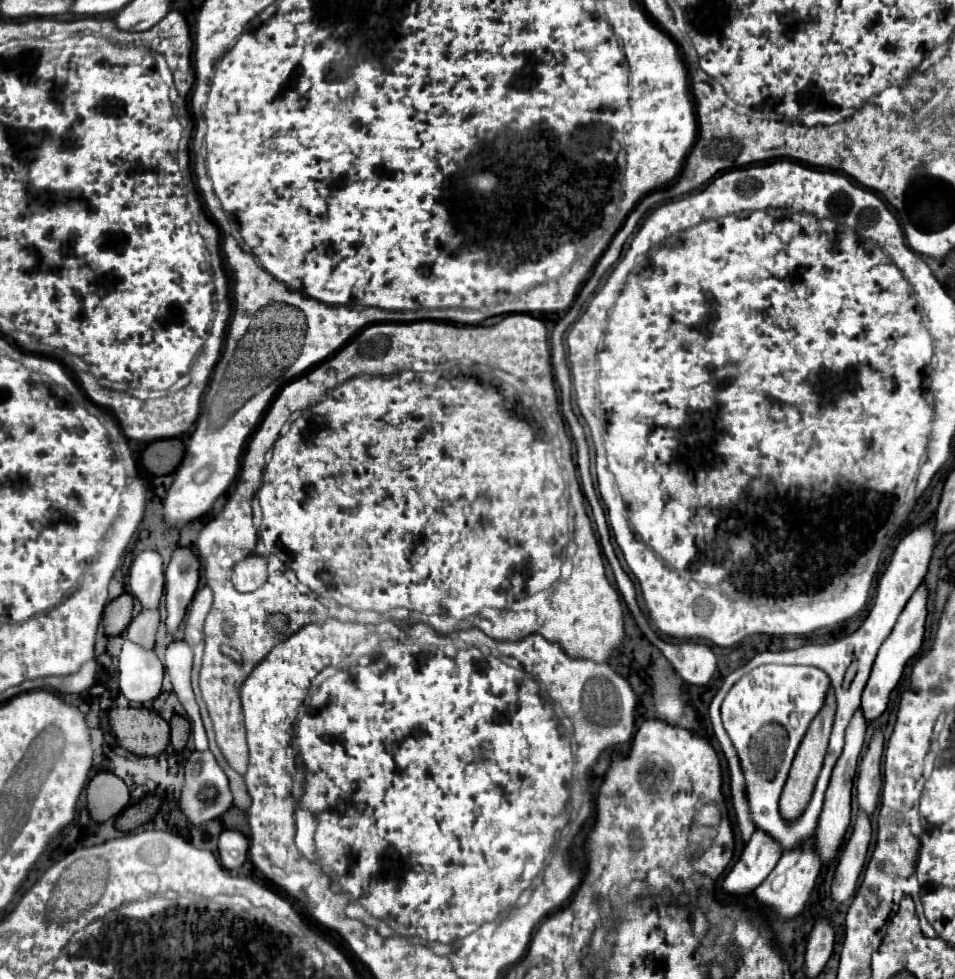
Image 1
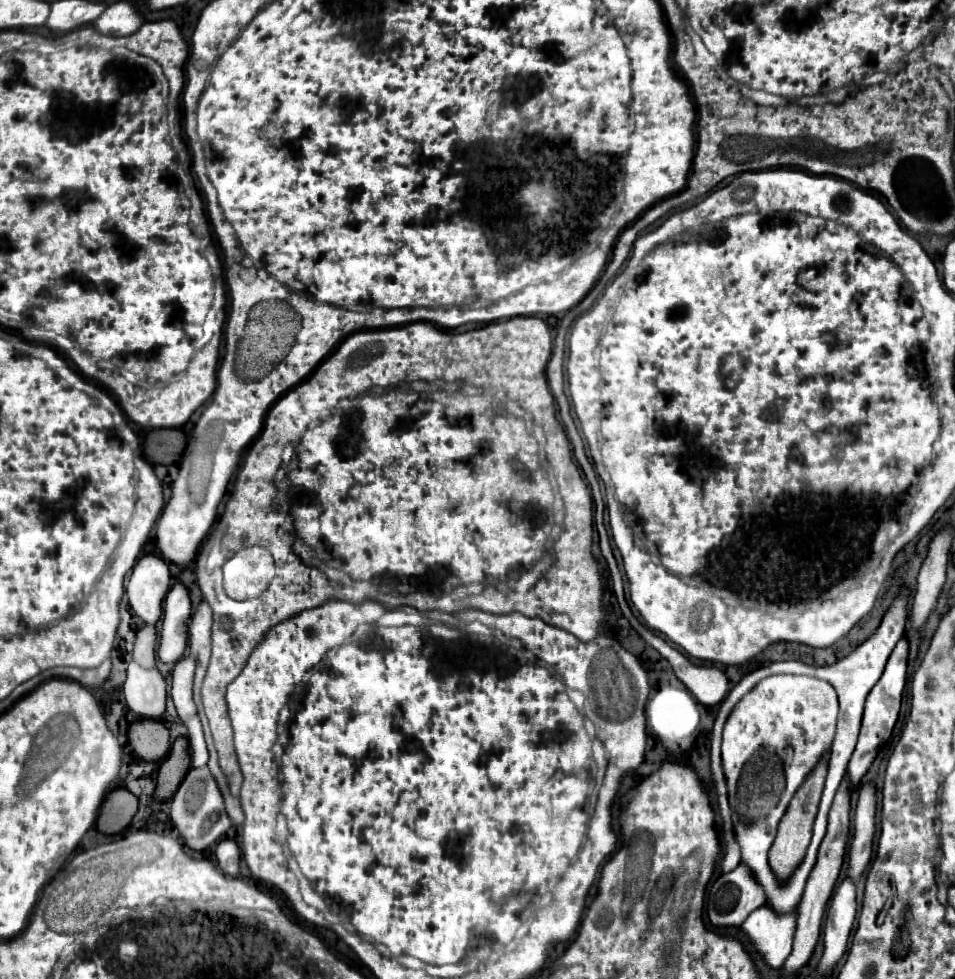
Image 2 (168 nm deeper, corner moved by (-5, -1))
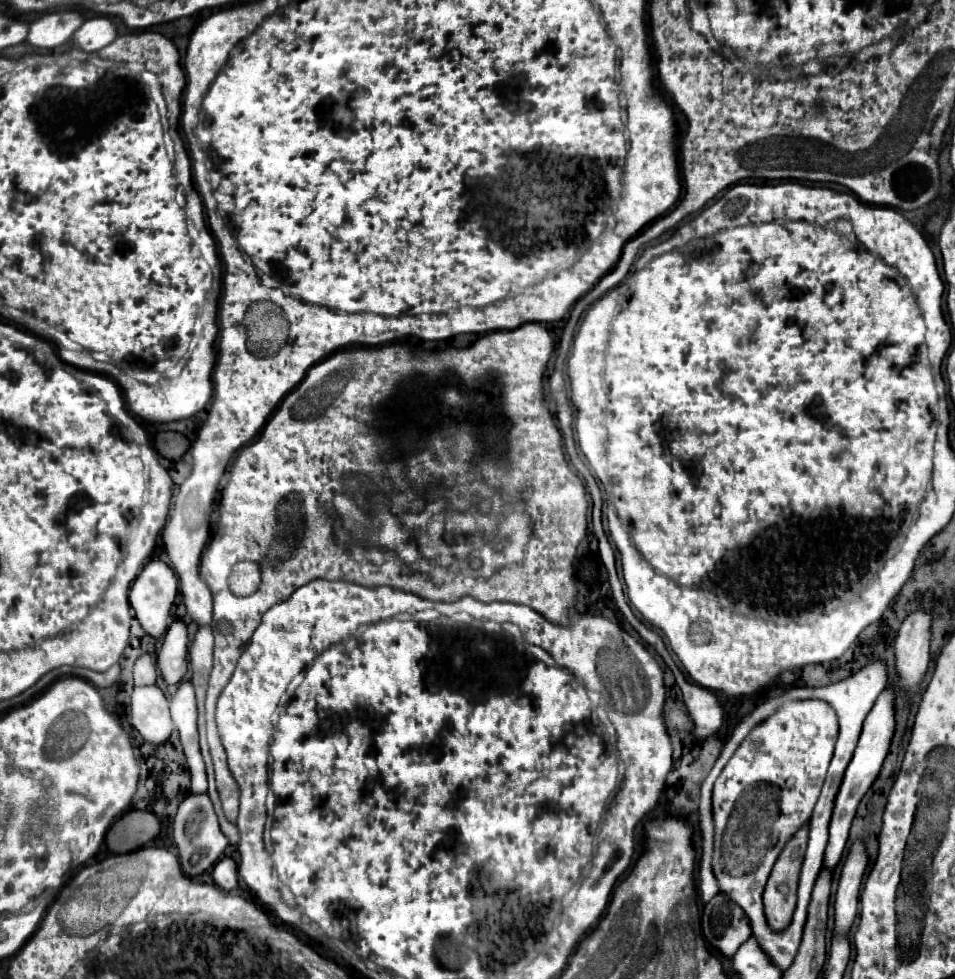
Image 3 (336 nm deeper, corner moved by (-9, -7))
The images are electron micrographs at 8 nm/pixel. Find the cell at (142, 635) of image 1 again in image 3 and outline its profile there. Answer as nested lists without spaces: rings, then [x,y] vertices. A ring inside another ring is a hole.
[[[150,654],[140,656],[134,664],[134,686],[152,686],[156,684],[156,666]]]

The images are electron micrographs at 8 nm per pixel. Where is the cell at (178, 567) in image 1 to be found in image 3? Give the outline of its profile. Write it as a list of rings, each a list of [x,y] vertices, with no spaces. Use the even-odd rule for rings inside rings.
[[[176,620],[168,628],[156,662],[158,662],[164,682],[168,686],[182,682],[182,678],[188,670],[188,636],[186,636],[184,622]]]

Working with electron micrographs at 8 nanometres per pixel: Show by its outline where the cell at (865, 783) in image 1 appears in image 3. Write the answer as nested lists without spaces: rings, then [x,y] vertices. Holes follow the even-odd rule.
[[[856,840],[840,874],[834,902],[834,934],[844,936],[852,928],[858,914],[862,876],[868,866],[868,854],[862,840]]]

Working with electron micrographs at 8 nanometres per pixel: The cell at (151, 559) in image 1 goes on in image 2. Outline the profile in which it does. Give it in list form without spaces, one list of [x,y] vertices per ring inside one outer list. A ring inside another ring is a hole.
[[[156,554],[142,556],[132,568],[126,596],[134,614],[146,624],[156,624],[162,616],[162,600],[170,588],[170,578],[168,562]]]

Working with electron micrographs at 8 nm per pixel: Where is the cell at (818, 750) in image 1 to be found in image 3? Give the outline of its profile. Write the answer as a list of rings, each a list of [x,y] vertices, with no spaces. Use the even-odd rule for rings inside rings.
[[[808,824],[784,846],[764,890],[764,914],[774,932],[782,932],[790,922],[796,906],[798,876],[808,842]]]

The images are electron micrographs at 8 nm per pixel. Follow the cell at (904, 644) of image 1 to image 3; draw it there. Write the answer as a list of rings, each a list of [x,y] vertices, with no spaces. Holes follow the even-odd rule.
[[[886,688],[878,696],[874,708],[870,710],[870,714],[864,720],[862,734],[860,734],[860,740],[856,744],[854,756],[852,756],[852,760],[850,760],[850,764],[848,764],[848,768],[844,772],[840,790],[836,794],[834,810],[832,810],[832,820],[830,820],[830,838],[828,838],[828,846],[826,846],[826,852],[824,852],[822,868],[834,870],[836,864],[840,862],[844,846],[846,846],[846,840],[848,840],[850,824],[852,824],[852,818],[856,814],[856,808],[858,808],[862,796],[868,792],[868,788],[872,786],[872,782],[876,780],[876,776],[878,776],[878,772],[882,768],[882,762],[884,762],[884,758],[888,754],[888,746],[890,746],[892,734],[894,734],[894,692],[892,692],[892,688]]]

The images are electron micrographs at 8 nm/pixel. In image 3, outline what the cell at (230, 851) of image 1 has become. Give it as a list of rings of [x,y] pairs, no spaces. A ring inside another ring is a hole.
[[[222,858],[212,870],[214,884],[222,890],[236,890],[238,888],[238,872],[236,872],[236,862],[232,858]]]

